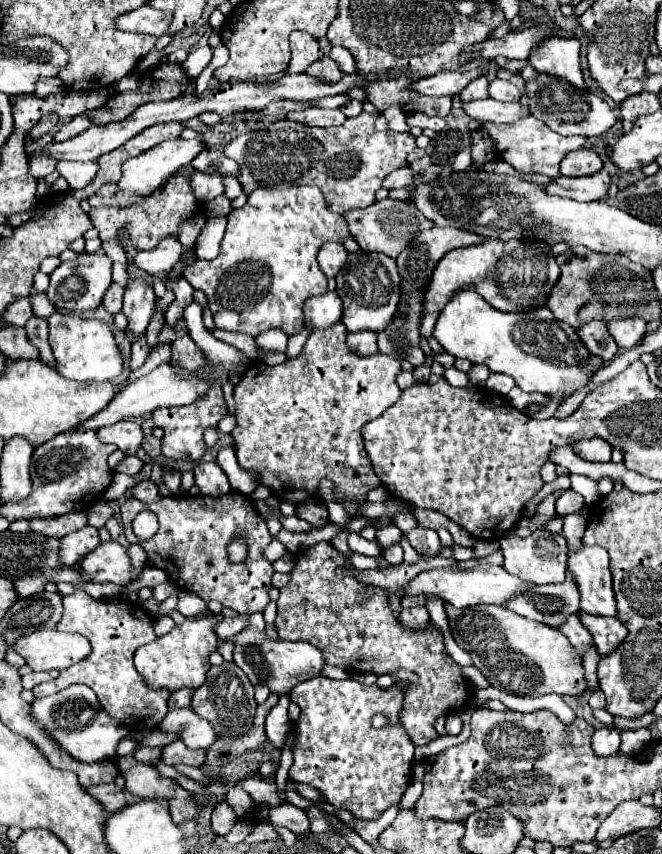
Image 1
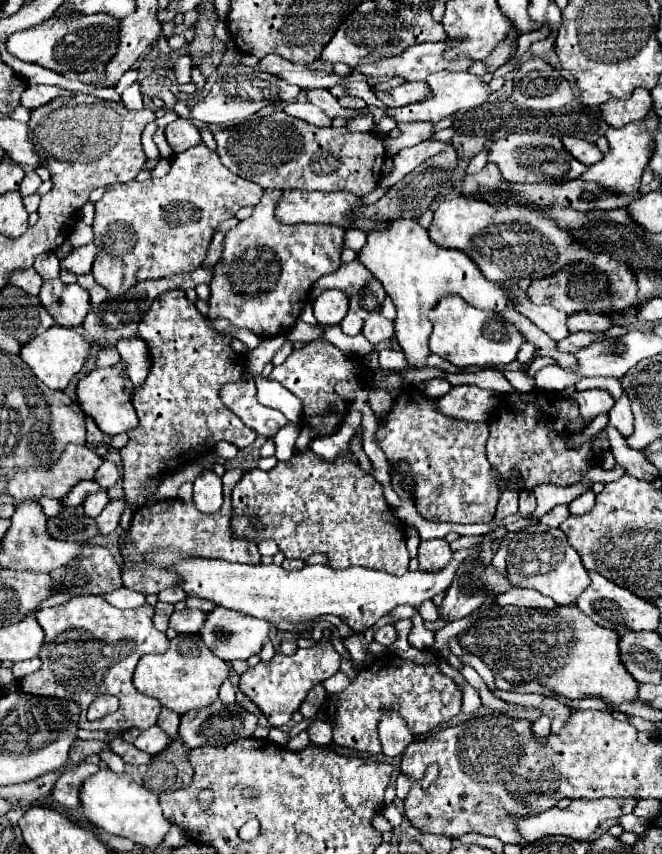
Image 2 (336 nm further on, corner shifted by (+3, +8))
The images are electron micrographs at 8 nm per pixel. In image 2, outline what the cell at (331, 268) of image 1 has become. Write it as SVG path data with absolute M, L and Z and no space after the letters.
M354 259L352 263L340 265L336 273L324 275L310 291L310 299L314 301L314 297L318 297L318 293L326 291L326 289L340 289L346 295L354 295L358 293L358 289L362 289L362 285L366 285L372 279L372 273L358 261Z

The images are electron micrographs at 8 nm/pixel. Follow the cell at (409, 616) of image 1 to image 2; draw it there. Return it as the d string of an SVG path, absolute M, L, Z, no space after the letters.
M384 625L384 627L376 629L376 633L374 633L374 641L378 641L384 647L392 645L396 639L398 639L398 633L396 633L394 625Z

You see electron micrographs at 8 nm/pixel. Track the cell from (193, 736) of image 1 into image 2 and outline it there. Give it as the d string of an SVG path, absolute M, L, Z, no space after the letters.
M158 725L142 731L138 735L138 739L134 741L134 745L140 749L140 751L146 751L150 755L158 755L160 751L164 751L168 745L172 743L170 735L166 731L162 731Z

